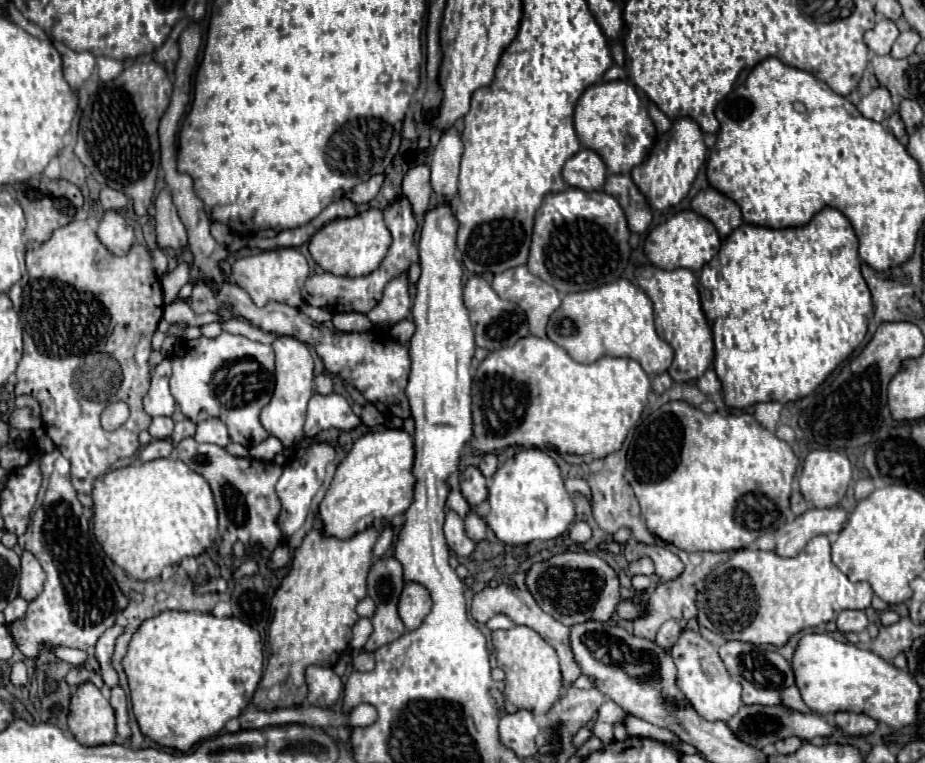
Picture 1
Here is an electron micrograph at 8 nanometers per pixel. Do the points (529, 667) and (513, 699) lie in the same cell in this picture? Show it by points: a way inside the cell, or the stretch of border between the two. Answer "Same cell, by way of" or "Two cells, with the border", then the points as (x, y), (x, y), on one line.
Same cell, by way of (525, 684)

